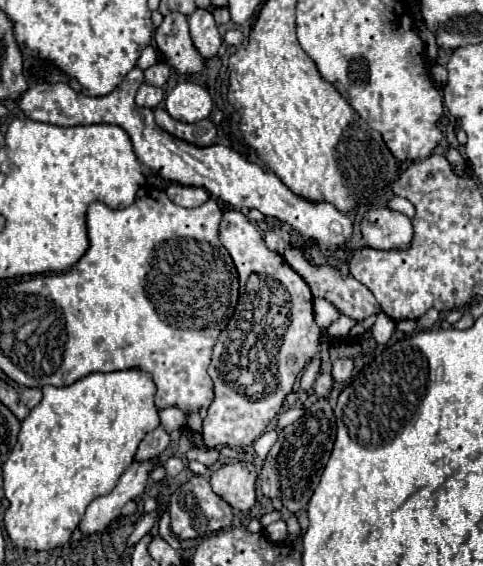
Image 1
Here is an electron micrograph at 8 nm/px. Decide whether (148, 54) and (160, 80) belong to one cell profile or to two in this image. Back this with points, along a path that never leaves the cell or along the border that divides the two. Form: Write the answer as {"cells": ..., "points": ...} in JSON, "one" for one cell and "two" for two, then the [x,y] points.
{"cells":"two","points":[[143,71],[146,70],[146,68],[150,68],[150,66],[154,66],[154,64],[157,64],[160,60]]}

